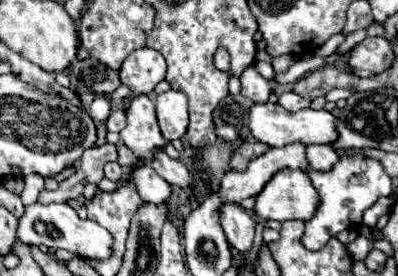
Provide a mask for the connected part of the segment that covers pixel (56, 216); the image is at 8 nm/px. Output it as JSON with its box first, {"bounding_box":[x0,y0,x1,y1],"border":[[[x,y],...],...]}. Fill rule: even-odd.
{"bounding_box":[17,203,113,259],"border":[[[49,203],[49,205],[29,205],[25,207],[25,215],[19,219],[19,229],[17,229],[17,239],[25,245],[45,245],[45,247],[53,247],[53,249],[65,249],[71,251],[83,259],[109,259],[113,249],[113,235],[103,229],[99,223],[91,221],[91,219],[81,219],[77,215],[77,211],[69,205],[69,203]],[[43,223],[45,231],[39,233],[37,225]]]}

